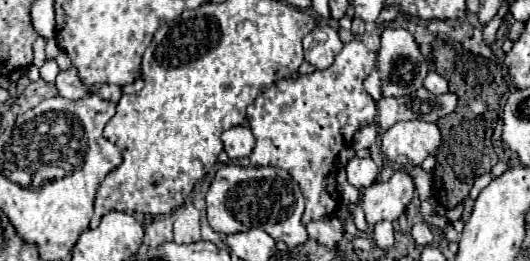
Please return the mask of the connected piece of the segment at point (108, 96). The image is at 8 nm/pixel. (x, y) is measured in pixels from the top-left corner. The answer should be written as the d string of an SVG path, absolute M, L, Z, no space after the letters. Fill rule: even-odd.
M92 85L89 87L89 90L97 95L100 95L100 97L106 99L106 101L112 101L113 103L117 103L122 96L122 91L115 91L115 85Z

